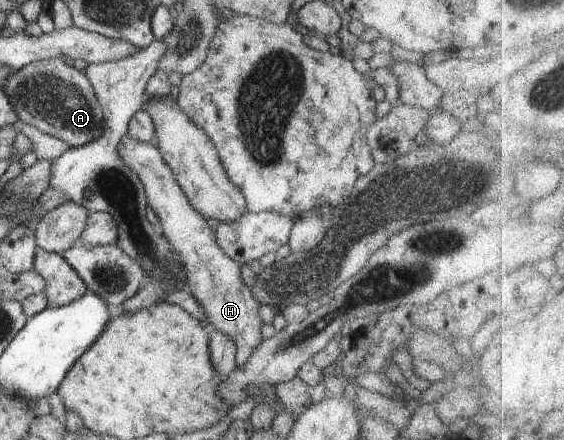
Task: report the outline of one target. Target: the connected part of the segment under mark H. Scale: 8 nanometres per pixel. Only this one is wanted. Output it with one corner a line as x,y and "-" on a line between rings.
126,134
120,142
119,157
144,185
148,206
158,215
159,226
185,269
186,291
196,298
209,324
229,336
235,345
234,365
243,367
253,350
265,340
260,330
263,323
258,317
260,304
250,288
242,284
240,264
218,246
214,226
189,203
156,144
143,143

